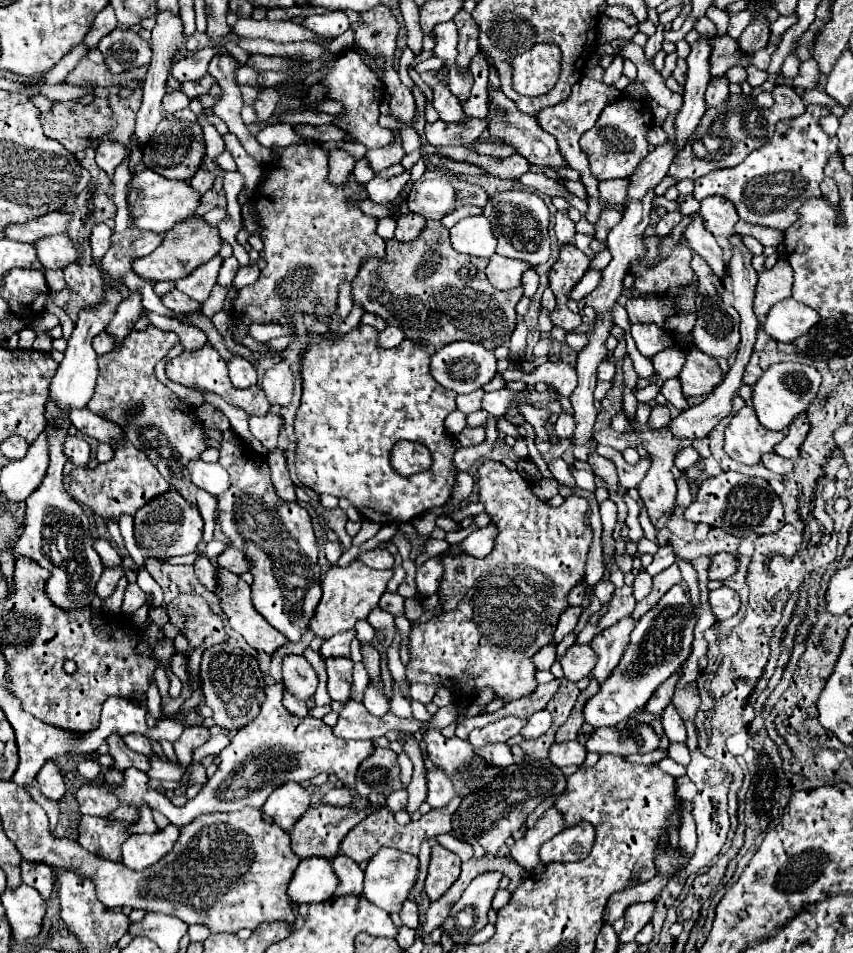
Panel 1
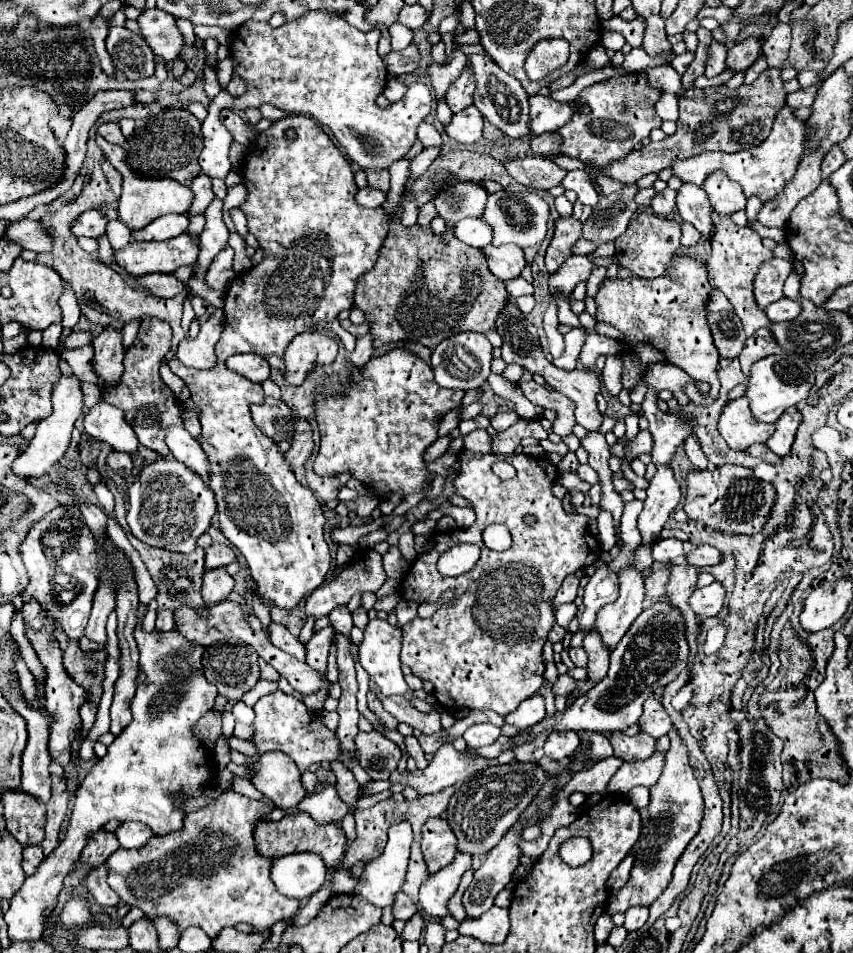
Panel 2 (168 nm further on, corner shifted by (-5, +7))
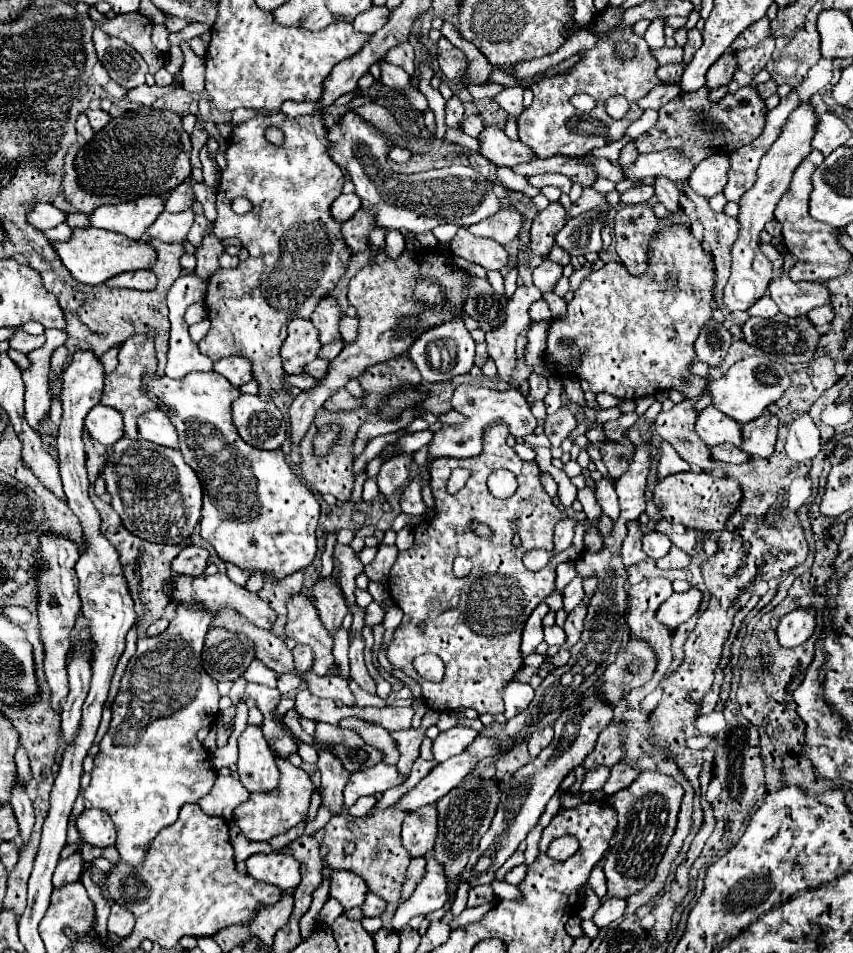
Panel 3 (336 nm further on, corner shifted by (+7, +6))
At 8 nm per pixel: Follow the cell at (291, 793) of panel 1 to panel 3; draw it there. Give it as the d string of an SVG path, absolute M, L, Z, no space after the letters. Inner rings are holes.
M247 724L239 736L239 780L249 792L269 792L279 784L279 768L259 726Z

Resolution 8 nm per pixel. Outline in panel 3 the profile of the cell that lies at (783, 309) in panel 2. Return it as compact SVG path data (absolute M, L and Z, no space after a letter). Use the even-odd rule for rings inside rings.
M765 294L763 298L759 298L749 310L747 310L751 316L759 316L759 318L773 318L779 308L775 306L775 302L769 298L769 294Z

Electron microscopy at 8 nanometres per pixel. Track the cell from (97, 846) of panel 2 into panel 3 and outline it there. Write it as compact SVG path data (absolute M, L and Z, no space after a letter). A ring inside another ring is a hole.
M73 854L57 864L53 874L53 886L61 888L69 882L77 882L81 878L81 872L83 872L83 860L79 854Z

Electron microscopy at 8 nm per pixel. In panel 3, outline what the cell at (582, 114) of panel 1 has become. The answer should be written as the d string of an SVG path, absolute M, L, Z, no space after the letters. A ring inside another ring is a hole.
M519 86L501 90L493 100L495 100L507 114L511 114L511 116L515 116L515 118L519 118L521 112L525 110L525 108L523 108L523 88L519 88Z

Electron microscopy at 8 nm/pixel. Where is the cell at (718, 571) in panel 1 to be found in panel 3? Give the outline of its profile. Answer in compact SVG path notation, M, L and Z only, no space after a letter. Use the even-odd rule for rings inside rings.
M673 546L673 548L669 550L669 554L667 554L665 558L659 558L655 564L657 564L661 570L685 568L685 566L689 566L689 564L691 564L691 558L689 558L683 550L679 550L677 546Z

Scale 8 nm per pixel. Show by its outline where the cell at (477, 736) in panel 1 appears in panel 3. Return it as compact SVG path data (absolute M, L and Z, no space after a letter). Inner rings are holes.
M455 726L447 732L441 732L435 740L433 740L433 760L437 762L445 762L447 758L463 752L471 742L473 738L477 736L477 730L471 730L471 728L463 728L463 726Z

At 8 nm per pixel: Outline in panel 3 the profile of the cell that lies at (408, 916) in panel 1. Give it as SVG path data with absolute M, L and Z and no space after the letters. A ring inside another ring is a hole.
M367 892L365 894L365 902L361 906L361 912L363 912L363 916L381 916L385 906L387 904L379 896L375 896L373 892Z

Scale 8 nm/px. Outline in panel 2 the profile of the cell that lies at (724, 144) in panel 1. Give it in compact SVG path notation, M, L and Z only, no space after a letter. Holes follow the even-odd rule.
M769 67L765 69L751 85L741 85L737 89L729 89L725 85L707 87L707 89L687 89L679 95L679 119L677 131L665 137L659 143L643 145L629 153L627 159L611 163L605 169L593 169L597 173L605 173L621 183L635 183L647 173L659 173L663 169L671 169L671 161L681 161L683 157L697 157L705 151L723 151L735 153L743 149L751 149L761 145L775 121L779 109L787 105L787 91L783 89L785 81L781 79L781 69Z

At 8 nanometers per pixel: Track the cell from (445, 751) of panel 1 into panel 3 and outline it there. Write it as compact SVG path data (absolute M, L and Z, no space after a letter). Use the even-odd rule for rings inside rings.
M349 634L349 666L351 666L351 678L367 692L375 694L375 682L365 666L365 660L363 660L363 650L365 650L365 640L361 634Z

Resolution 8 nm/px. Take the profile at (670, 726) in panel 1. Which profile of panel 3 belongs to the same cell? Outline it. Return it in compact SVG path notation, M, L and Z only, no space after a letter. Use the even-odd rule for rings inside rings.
M641 772L631 786L609 798L609 804L615 808L619 822L615 828L615 838L609 842L603 866L607 878L607 898L627 898L655 878L655 868L661 862L661 856L677 824L681 798L683 788L671 776L663 776L661 772Z

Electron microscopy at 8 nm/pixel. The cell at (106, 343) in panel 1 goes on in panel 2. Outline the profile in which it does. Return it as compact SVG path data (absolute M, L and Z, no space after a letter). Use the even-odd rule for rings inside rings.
M73 331L67 341L65 341L65 347L67 349L75 349L75 347L83 347L83 345L91 345L93 341L93 335L89 331Z

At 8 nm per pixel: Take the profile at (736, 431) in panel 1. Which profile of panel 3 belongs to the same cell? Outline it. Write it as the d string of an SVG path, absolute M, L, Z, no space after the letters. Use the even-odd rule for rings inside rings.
M707 406L697 414L695 432L707 446L715 446L723 442L731 442L735 446L741 444L741 426L713 406Z

